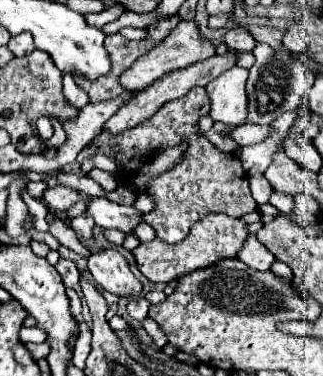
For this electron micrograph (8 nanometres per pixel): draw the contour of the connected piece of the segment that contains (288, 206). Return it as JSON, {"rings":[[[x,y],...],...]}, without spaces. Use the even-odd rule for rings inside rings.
{"rings":[[[273,196],[273,198],[271,198],[271,204],[273,204],[279,212],[283,212],[283,214],[285,214],[285,212],[291,212],[291,210],[295,208],[293,196],[285,196],[285,198],[283,198],[283,196]]]}

